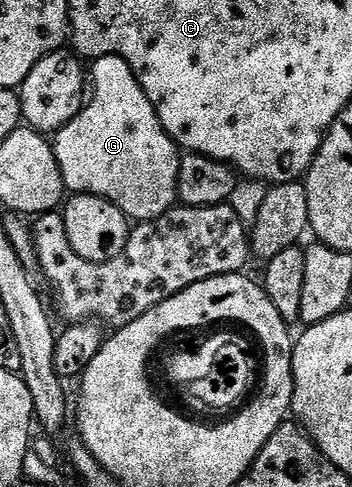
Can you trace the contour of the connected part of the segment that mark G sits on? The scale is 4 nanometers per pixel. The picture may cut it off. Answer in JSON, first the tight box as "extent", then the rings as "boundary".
{"extent":[54,55,181,221],"boundary":[[[107,55],[91,64],[90,98],[67,125],[55,132],[54,146],[64,185],[69,192],[102,197],[122,209],[122,213],[132,221],[157,219],[177,206],[181,148],[166,133],[154,105],[150,105],[150,97],[146,97],[138,77],[122,57]]]}

